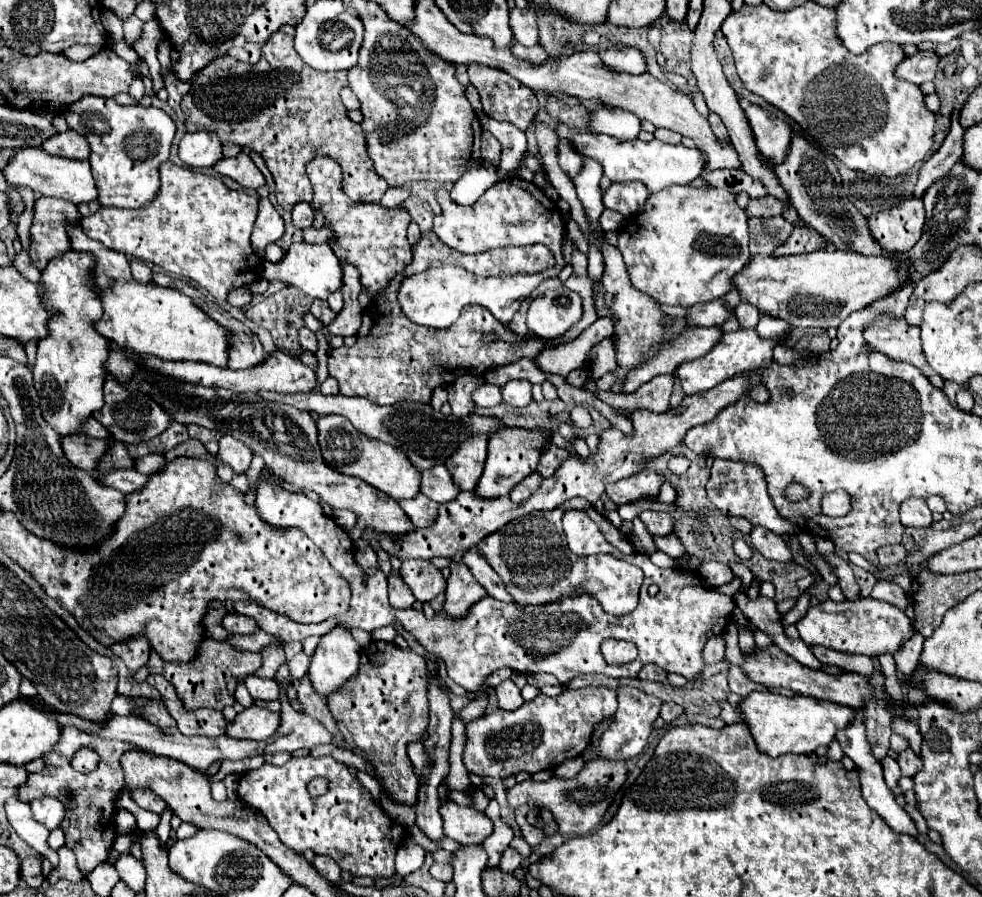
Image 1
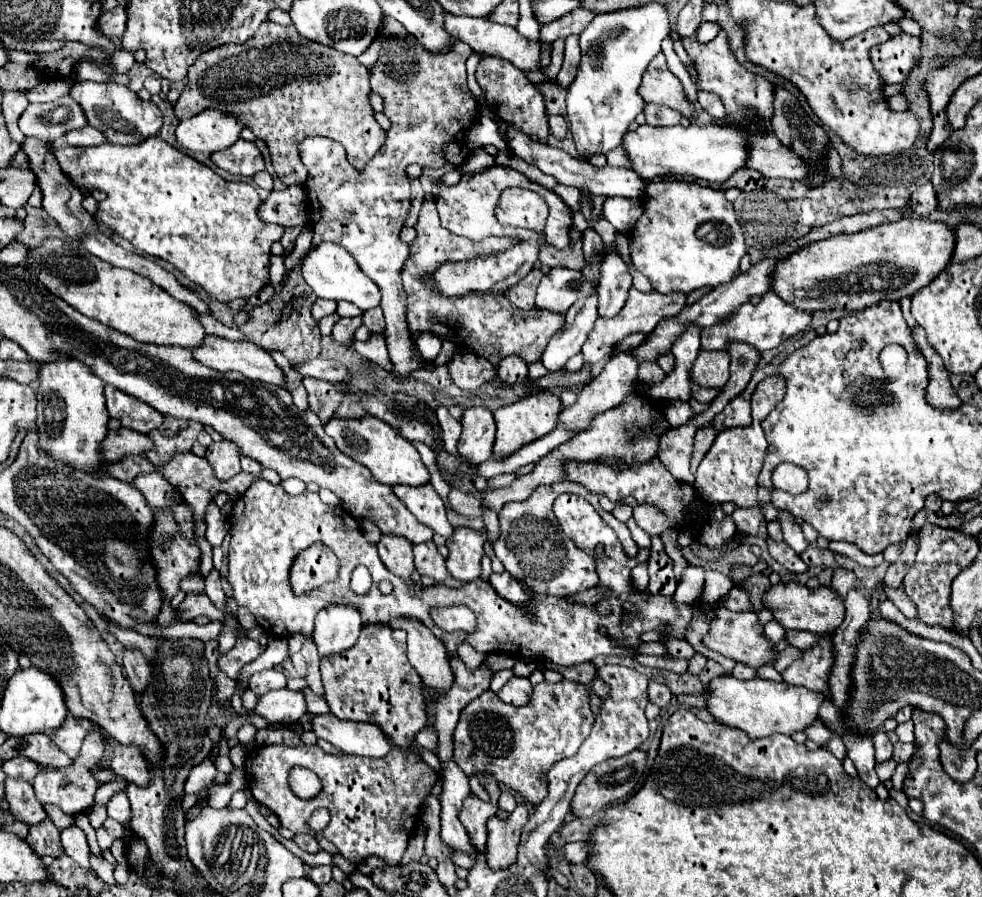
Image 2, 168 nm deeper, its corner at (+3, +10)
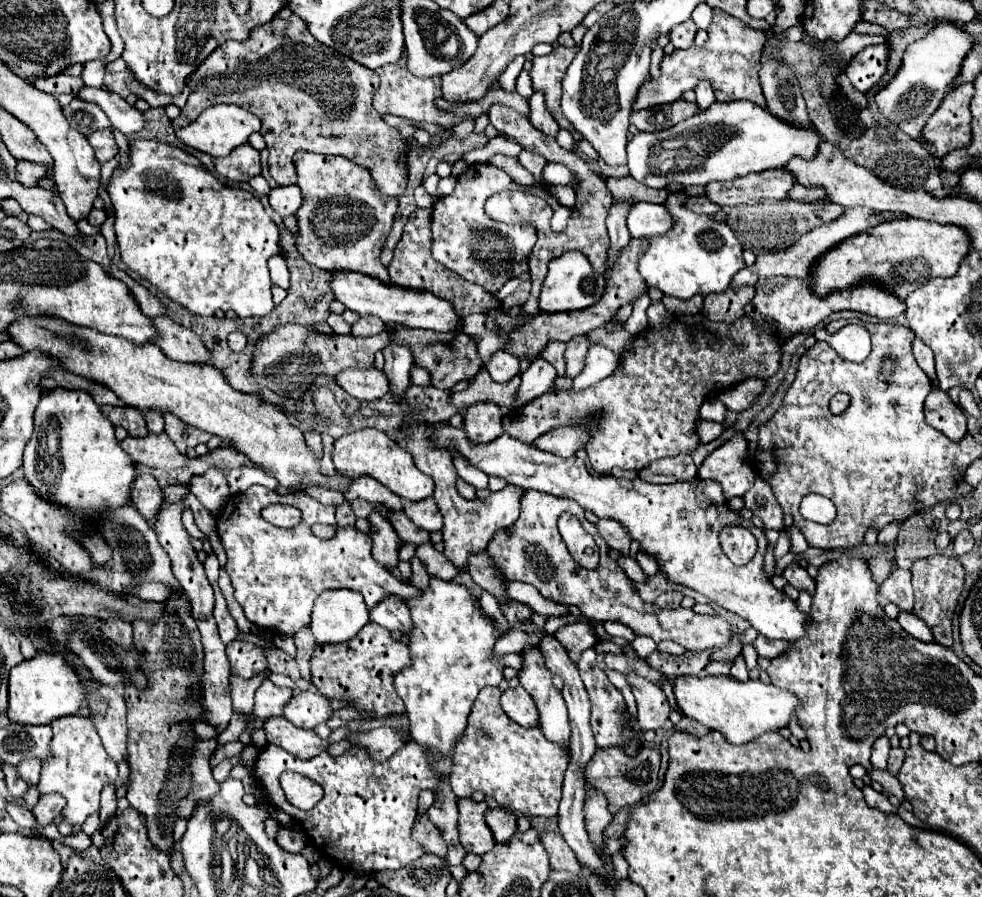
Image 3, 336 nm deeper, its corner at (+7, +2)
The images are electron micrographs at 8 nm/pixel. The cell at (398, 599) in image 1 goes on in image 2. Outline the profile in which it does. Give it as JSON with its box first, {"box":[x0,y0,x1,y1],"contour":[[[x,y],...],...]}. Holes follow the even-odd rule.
{"box":[376,536,414,580],"contour":[[[382,536],[376,548],[380,552],[384,566],[392,574],[396,574],[402,580],[410,580],[410,574],[414,572],[414,560],[412,560],[412,544],[406,538]]]}

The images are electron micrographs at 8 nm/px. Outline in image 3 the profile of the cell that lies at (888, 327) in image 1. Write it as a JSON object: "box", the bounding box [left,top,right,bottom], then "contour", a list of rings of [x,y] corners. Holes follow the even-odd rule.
{"box":[924,390,966,440],"contour":[[[932,390],[926,398],[924,406],[926,422],[936,430],[944,432],[950,440],[958,440],[958,436],[966,436],[966,416],[958,404],[954,404],[946,392]]]}

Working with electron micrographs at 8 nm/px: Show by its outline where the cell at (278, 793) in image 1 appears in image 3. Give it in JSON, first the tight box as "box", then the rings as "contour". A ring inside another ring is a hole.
{"box":[254,742,438,872],"contour":[[[410,742],[384,762],[370,758],[366,748],[350,748],[342,756],[320,752],[312,760],[298,760],[284,748],[268,744],[260,750],[254,778],[270,792],[270,804],[288,812],[312,836],[316,850],[340,862],[344,868],[362,872],[398,870],[418,860],[424,848],[412,840],[412,828],[418,814],[418,794],[424,788],[436,788],[438,782],[430,776],[430,762],[418,744]],[[284,770],[300,772],[324,788],[322,800],[308,812],[292,806],[284,790],[280,790],[280,774]]]}

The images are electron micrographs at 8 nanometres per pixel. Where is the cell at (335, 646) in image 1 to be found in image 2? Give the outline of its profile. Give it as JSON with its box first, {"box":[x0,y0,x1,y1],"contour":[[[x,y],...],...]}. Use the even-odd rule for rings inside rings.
{"box":[312,604,362,658],"contour":[[[330,604],[316,616],[312,640],[320,658],[350,650],[362,630],[362,620],[356,608],[348,604]]]}

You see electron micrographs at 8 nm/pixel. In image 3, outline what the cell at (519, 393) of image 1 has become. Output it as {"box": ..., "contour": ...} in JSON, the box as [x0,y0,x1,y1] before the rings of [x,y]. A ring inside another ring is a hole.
{"box":[486,350,520,382],"contour":[[[496,350],[490,362],[486,364],[486,370],[490,372],[494,382],[508,382],[520,372],[520,360],[506,350]]]}

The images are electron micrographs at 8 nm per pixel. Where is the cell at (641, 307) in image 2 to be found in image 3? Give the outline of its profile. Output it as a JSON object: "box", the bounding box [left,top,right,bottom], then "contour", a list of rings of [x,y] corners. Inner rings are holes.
{"box":[564,336,592,378],"contour":[[[576,336],[572,338],[568,344],[566,344],[566,352],[564,352],[564,358],[566,358],[566,374],[570,378],[578,376],[584,368],[584,356],[588,352],[588,346],[592,342],[584,336]]]}

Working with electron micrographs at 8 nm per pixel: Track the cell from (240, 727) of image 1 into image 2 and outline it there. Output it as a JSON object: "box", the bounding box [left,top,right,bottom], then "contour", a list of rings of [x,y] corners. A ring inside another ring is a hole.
{"box":[252,690,306,722],"contour":[[[272,690],[258,698],[258,704],[252,710],[268,722],[296,722],[306,714],[306,700],[302,692],[292,690]]]}

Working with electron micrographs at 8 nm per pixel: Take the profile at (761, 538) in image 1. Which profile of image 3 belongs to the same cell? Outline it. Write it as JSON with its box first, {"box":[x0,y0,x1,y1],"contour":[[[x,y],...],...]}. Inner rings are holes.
{"box":[782,562,814,594],"contour":[[[796,562],[796,570],[784,570],[782,576],[788,580],[790,586],[794,586],[796,590],[804,590],[804,592],[812,592],[814,594],[814,578],[806,572],[806,568],[802,568]]]}

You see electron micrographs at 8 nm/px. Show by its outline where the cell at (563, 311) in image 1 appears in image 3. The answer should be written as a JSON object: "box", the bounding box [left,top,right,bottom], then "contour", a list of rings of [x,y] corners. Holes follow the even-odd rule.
{"box":[540,252,606,312],"contour":[[[564,252],[562,256],[554,258],[548,266],[548,276],[542,286],[540,294],[540,310],[542,312],[564,312],[564,310],[582,310],[590,304],[596,304],[602,298],[606,288],[606,278],[594,272],[592,264],[586,260],[582,252]]]}

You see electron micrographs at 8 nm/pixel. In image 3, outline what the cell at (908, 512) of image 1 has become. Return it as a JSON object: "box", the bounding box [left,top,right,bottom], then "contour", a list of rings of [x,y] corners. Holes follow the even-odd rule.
{"box":[912,556,964,646],"contour":[[[932,556],[916,560],[912,566],[912,586],[914,586],[914,614],[922,618],[934,634],[934,640],[942,646],[952,646],[952,618],[958,606],[958,598],[964,584],[964,568],[956,558]]]}

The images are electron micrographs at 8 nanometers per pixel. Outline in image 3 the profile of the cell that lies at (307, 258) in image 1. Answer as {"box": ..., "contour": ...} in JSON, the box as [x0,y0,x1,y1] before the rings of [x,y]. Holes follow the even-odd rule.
{"box":[332,272,460,332],"contour":[[[336,272],[334,280],[332,280],[332,290],[334,290],[336,298],[346,308],[358,312],[360,316],[378,316],[384,324],[400,324],[400,326],[408,326],[408,328],[448,332],[448,330],[454,330],[460,320],[460,316],[454,312],[454,306],[440,296],[432,296],[432,292],[414,292],[414,288],[412,290],[410,288],[396,288],[394,284],[382,284],[382,280],[366,276],[366,274],[358,274],[358,272]]]}

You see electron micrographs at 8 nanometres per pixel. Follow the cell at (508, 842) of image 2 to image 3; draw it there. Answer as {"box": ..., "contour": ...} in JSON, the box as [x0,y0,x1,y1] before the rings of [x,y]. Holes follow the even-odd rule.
{"box":[484,808,518,842],"contour":[[[490,808],[484,818],[486,818],[486,824],[490,826],[496,842],[508,842],[514,836],[514,832],[518,830],[516,814],[508,812],[506,808]]]}

